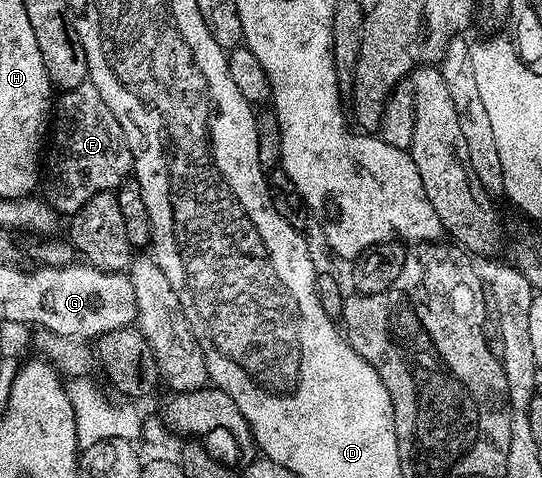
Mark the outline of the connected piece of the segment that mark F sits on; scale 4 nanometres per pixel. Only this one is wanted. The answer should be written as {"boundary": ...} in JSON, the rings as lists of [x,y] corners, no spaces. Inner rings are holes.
{"boundary":[[[91,83],[75,86],[75,90],[67,90],[55,100],[55,111],[51,116],[51,148],[53,153],[47,156],[47,171],[43,176],[43,199],[54,212],[72,214],[78,212],[84,204],[97,192],[115,190],[124,180],[130,179],[133,171],[133,156],[129,152],[129,143],[123,134],[123,126],[111,114],[111,106],[99,98],[99,90]]]}

